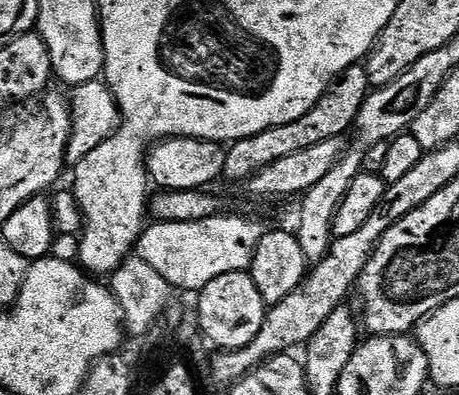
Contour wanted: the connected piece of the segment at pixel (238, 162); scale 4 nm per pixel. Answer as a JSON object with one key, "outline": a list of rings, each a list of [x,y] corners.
{"outline":[[[357,63],[353,67],[345,69],[327,87],[325,94],[317,102],[317,106],[313,106],[313,110],[309,110],[309,114],[297,118],[297,122],[289,122],[285,126],[270,128],[256,136],[234,141],[227,148],[223,176],[226,179],[247,182],[274,160],[285,158],[286,155],[293,154],[303,147],[314,146],[329,139],[330,136],[342,136],[350,133],[355,127],[355,119],[365,102],[367,93],[372,91],[372,88],[372,82],[367,77],[366,67],[362,63]]]}

